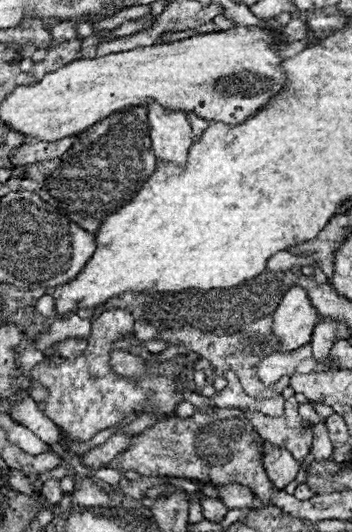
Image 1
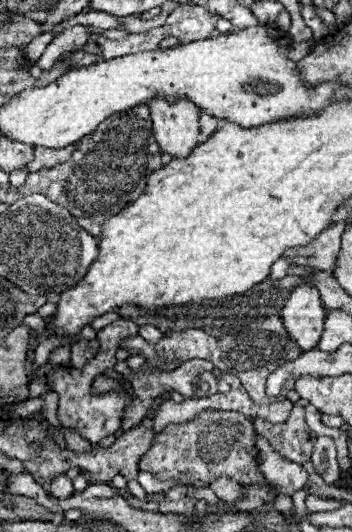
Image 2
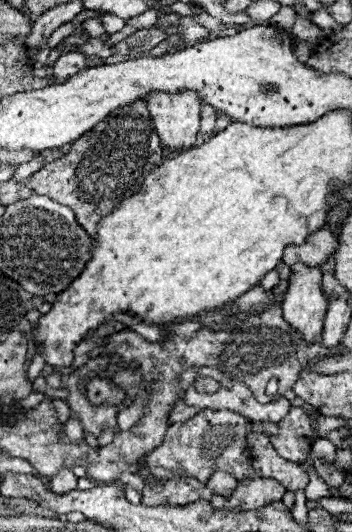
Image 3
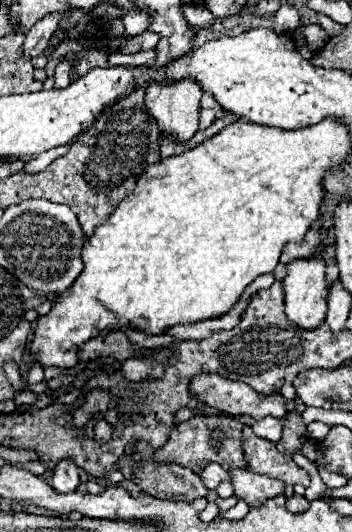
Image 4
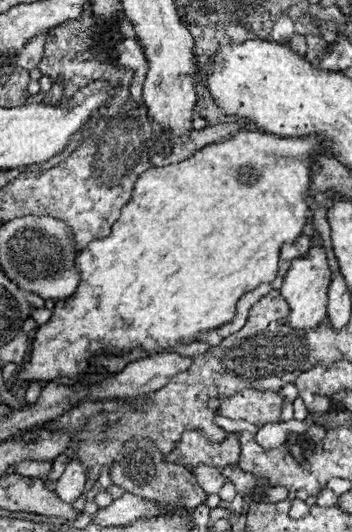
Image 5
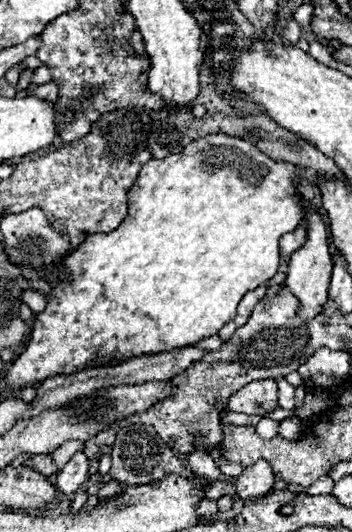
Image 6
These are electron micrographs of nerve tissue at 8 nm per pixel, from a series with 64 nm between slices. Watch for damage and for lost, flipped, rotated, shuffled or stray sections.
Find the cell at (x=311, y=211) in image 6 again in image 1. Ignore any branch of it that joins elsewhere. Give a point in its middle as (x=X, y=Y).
(x=294, y=319)

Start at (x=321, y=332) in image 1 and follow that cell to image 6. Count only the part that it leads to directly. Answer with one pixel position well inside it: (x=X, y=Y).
(x=343, y=287)

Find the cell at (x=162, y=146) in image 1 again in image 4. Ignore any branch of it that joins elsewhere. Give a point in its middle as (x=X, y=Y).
(x=177, y=106)

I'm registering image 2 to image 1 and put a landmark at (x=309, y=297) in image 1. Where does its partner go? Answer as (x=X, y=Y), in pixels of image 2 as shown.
(x=315, y=300)

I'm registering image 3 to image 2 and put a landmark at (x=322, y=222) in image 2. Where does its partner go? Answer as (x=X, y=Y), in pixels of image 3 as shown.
(x=322, y=222)

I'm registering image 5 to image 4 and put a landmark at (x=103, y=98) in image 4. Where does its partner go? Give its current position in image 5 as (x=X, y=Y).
(x=99, y=107)

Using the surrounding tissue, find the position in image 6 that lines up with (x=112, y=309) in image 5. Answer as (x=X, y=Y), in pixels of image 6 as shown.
(x=113, y=300)

